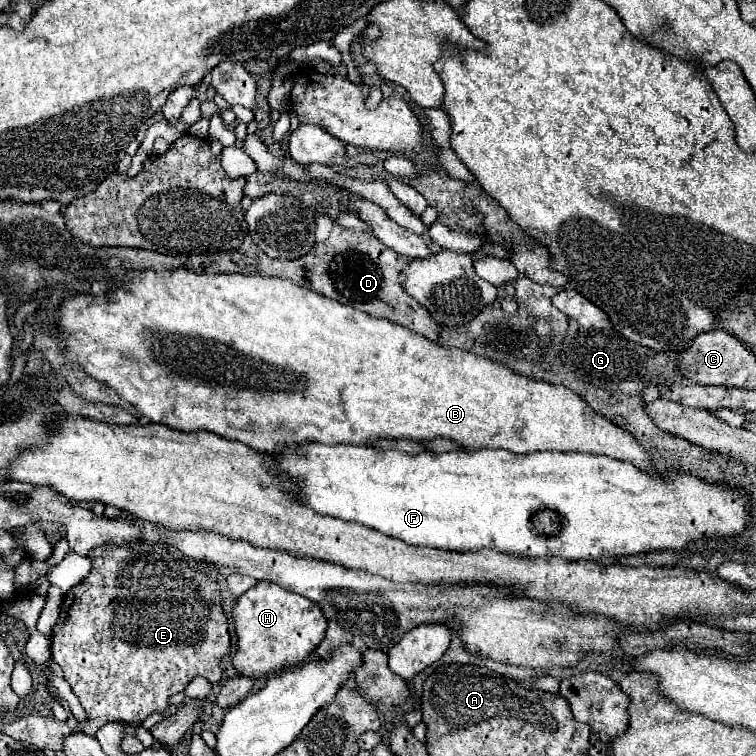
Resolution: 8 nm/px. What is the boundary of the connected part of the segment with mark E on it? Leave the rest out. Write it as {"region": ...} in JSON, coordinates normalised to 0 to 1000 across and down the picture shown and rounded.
{"region":[[[181,714],[181,717],[168,717],[165,722],[152,722],[152,720],[136,720],[131,725],[123,725],[123,730],[115,733],[115,738],[120,741],[123,751],[118,757],[118,762],[107,770],[99,772],[89,786],[86,794],[81,799],[81,812],[78,820],[70,831],[67,839],[67,868],[70,873],[83,884],[86,899],[94,905],[99,921],[104,923],[107,934],[112,937],[118,952],[107,955],[110,958],[110,968],[123,974],[139,955],[160,955],[160,958],[187,958],[197,944],[202,942],[216,942],[221,937],[221,923],[226,918],[237,918],[247,910],[247,905],[258,897],[258,894],[269,894],[274,897],[279,905],[287,905],[292,899],[292,884],[290,876],[295,868],[303,865],[306,860],[306,841],[303,841],[303,823],[300,815],[295,810],[295,778],[300,778],[298,765],[271,765],[271,754],[261,754],[247,738],[242,735],[231,735],[224,730],[224,725],[208,725],[192,714]]]}

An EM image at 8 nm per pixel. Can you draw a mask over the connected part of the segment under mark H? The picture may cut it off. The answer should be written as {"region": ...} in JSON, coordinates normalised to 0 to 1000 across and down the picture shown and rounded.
{"region":[[[356,767],[340,770],[340,775],[329,778],[308,804],[311,836],[313,836],[313,865],[308,870],[308,881],[321,894],[345,897],[348,892],[366,889],[377,884],[377,878],[398,878],[406,868],[422,854],[430,844],[433,820],[425,804],[388,786]]]}

